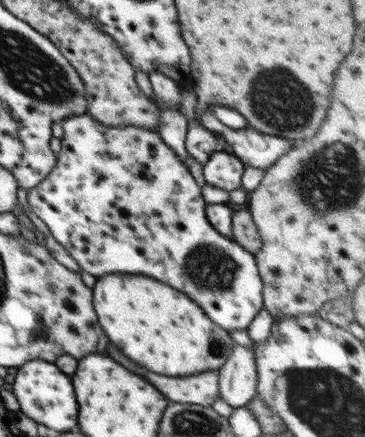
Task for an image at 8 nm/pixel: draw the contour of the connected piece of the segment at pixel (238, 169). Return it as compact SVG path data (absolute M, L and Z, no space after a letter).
M218 149L203 164L203 175L206 184L230 192L241 188L244 169L243 162L236 155Z

